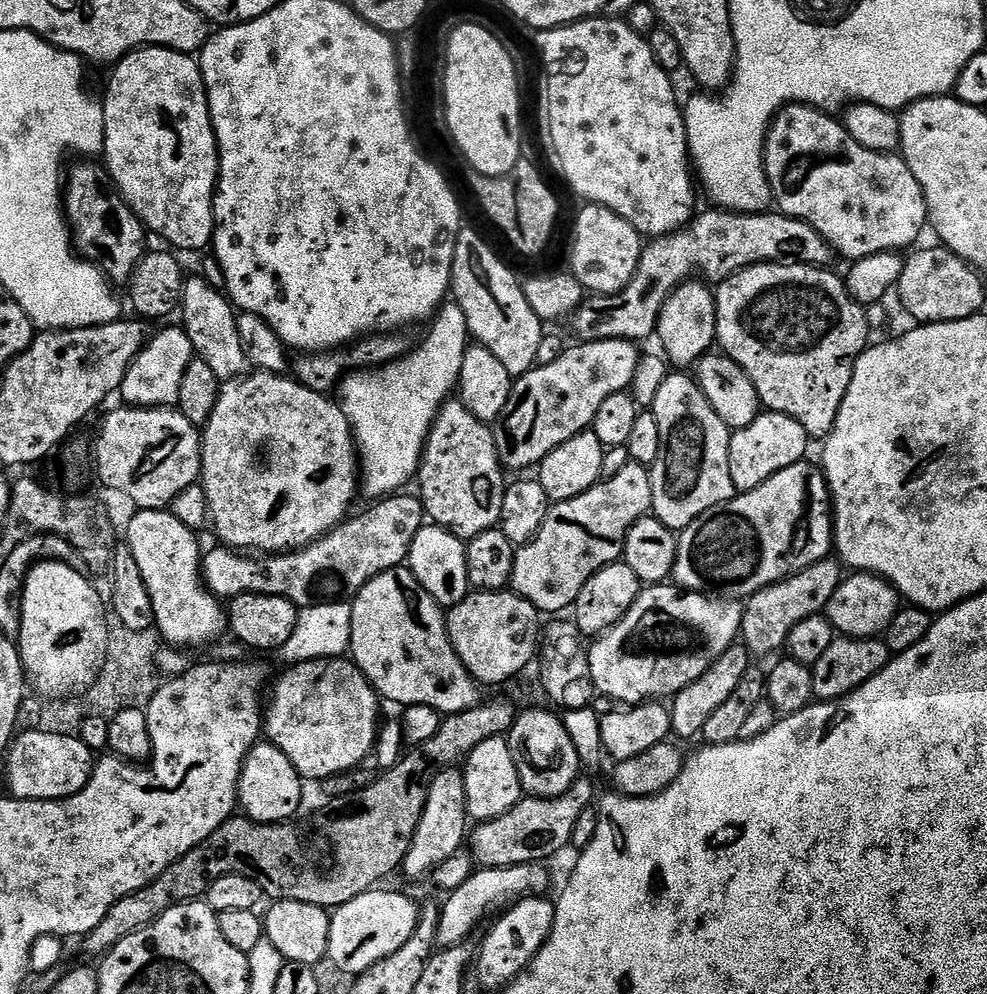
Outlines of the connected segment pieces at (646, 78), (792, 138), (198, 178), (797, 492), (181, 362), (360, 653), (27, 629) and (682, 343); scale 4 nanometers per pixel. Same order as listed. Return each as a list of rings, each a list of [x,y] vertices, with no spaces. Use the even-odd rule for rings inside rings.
[[[593,18],[590,20],[579,20],[577,24],[568,24],[564,28],[549,28],[541,31],[540,36],[536,40],[536,44],[540,47],[540,56],[544,59],[544,112],[548,115],[548,140],[552,143],[552,156],[556,159],[556,164],[560,167],[560,172],[564,175],[564,180],[584,199],[588,204],[599,204],[602,208],[609,208],[614,214],[618,214],[622,218],[626,218],[626,222],[630,222],[630,226],[634,226],[640,231],[641,237],[655,238],[657,236],[668,236],[672,232],[677,232],[680,228],[684,228],[690,223],[694,215],[692,207],[696,204],[696,198],[692,194],[692,180],[694,184],[694,174],[690,169],[690,153],[688,150],[688,135],[686,134],[686,126],[684,125],[684,117],[682,115],[681,105],[674,98],[674,90],[672,89],[672,77],[666,70],[662,70],[662,66],[658,66],[658,62],[654,58],[654,50],[650,50],[647,39],[639,36],[634,29],[628,25],[627,19],[624,18]]]
[[[787,104],[780,109],[768,139],[764,141],[764,169],[772,191],[775,207],[786,216],[806,222],[826,238],[837,257],[845,256],[848,262],[866,258],[870,254],[900,252],[911,249],[928,224],[928,207],[918,178],[906,166],[899,154],[866,150],[858,146],[835,115],[812,108],[808,104]]]
[[[137,48],[117,60],[111,72],[108,89],[102,95],[102,163],[116,185],[116,191],[152,236],[161,236],[166,243],[173,244],[168,245],[173,249],[185,248],[188,252],[207,249],[216,226],[212,199],[216,196],[216,178],[220,175],[220,150],[216,146],[216,131],[212,129],[208,109],[208,91],[204,88],[197,57],[169,48]]]
[[[808,463],[786,466],[786,470],[778,470],[778,474],[766,478],[766,482],[754,486],[754,490],[739,493],[698,514],[698,518],[679,533],[671,579],[687,591],[740,602],[766,586],[806,570],[806,566],[814,562],[829,559],[834,548],[832,494],[828,491],[823,471]]]
[[[183,327],[164,328],[153,335],[143,350],[134,358],[126,370],[118,396],[128,406],[138,408],[171,408],[178,405],[178,390],[182,390],[182,374],[194,358],[192,343]]]
[[[401,566],[378,574],[360,588],[351,605],[351,659],[385,701],[430,706],[441,714],[470,710],[481,703],[481,685],[468,673],[450,642],[445,613],[414,578],[411,568]]]
[[[44,560],[33,565],[29,570],[24,584],[24,597],[21,600],[21,632],[18,639],[18,645],[20,647],[20,657],[22,658],[24,673],[28,676],[28,683],[31,691],[35,693],[37,697],[43,698],[45,701],[56,699],[69,700],[72,697],[80,698],[84,696],[88,689],[94,686],[95,680],[98,678],[99,672],[102,670],[103,663],[106,660],[110,620],[104,617],[104,610],[106,612],[106,604],[100,600],[96,593],[93,581],[81,576],[76,570],[71,569],[70,566],[64,565],[59,560]]]
[[[696,278],[679,284],[662,306],[655,335],[660,336],[660,344],[664,347],[662,352],[669,365],[677,369],[691,369],[697,360],[709,355],[716,344],[716,298],[713,289]]]

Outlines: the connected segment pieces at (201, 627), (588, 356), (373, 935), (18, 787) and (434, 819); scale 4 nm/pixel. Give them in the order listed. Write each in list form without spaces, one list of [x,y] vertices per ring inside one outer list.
[[[146,508],[140,510],[130,523],[126,537],[126,546],[134,554],[134,562],[138,562],[138,570],[142,570],[142,582],[146,590],[150,590],[150,602],[154,606],[154,628],[164,639],[163,643],[181,650],[192,650],[195,644],[208,644],[226,632],[226,608],[217,600],[202,579],[202,547],[196,541],[197,533],[186,527],[168,510]]]
[[[586,340],[576,345],[565,347],[562,355],[554,358],[550,366],[537,366],[530,369],[525,376],[515,377],[512,393],[506,402],[506,410],[491,425],[494,442],[498,450],[498,458],[505,469],[513,468],[520,474],[523,468],[535,469],[549,456],[555,448],[562,446],[579,432],[591,429],[594,418],[598,414],[598,406],[610,398],[610,394],[618,394],[631,389],[632,379],[638,370],[641,349],[630,340]]]
[[[377,886],[370,892],[358,894],[358,898],[350,898],[350,902],[335,909],[331,917],[327,963],[329,965],[332,963],[338,971],[345,972],[348,978],[355,978],[366,970],[370,970],[370,966],[382,962],[382,958],[390,958],[394,950],[402,950],[402,946],[410,942],[416,923],[420,921],[420,904],[412,901],[408,896],[403,896],[400,892],[387,892],[384,886]]]
[[[39,730],[21,731],[13,739],[12,747],[6,757],[8,763],[8,788],[18,800],[65,800],[78,794],[92,781],[94,753],[87,748],[79,735],[63,736],[62,734],[42,733]]]
[[[456,766],[443,768],[433,775],[430,782],[430,790],[426,794],[426,810],[418,822],[418,830],[404,859],[402,872],[412,880],[420,880],[423,876],[425,879],[438,865],[446,862],[446,858],[465,847],[469,832],[470,821],[466,810],[466,782],[463,771]]]

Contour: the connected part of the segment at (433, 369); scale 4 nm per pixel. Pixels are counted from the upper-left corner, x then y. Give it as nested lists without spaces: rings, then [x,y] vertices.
[[[448,302],[437,311],[431,324],[428,337],[417,348],[415,345],[407,354],[398,360],[391,360],[389,364],[382,364],[371,370],[349,371],[335,389],[335,399],[342,414],[346,414],[352,427],[352,438],[356,441],[358,464],[362,469],[362,492],[363,495],[365,492],[372,496],[371,498],[399,493],[403,489],[400,487],[411,476],[413,479],[417,475],[420,459],[424,457],[424,443],[428,440],[432,424],[457,391],[462,374],[462,358],[466,358],[466,350],[470,347],[466,314],[462,314],[462,306]]]

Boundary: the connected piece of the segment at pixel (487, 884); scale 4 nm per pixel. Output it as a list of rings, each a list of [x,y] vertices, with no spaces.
[[[543,863],[523,864],[522,866],[510,866],[509,868],[482,868],[477,867],[458,886],[458,890],[447,893],[446,899],[440,904],[440,931],[438,944],[440,948],[453,948],[465,943],[468,935],[484,920],[487,912],[495,913],[505,906],[525,897],[547,893],[548,872]]]

